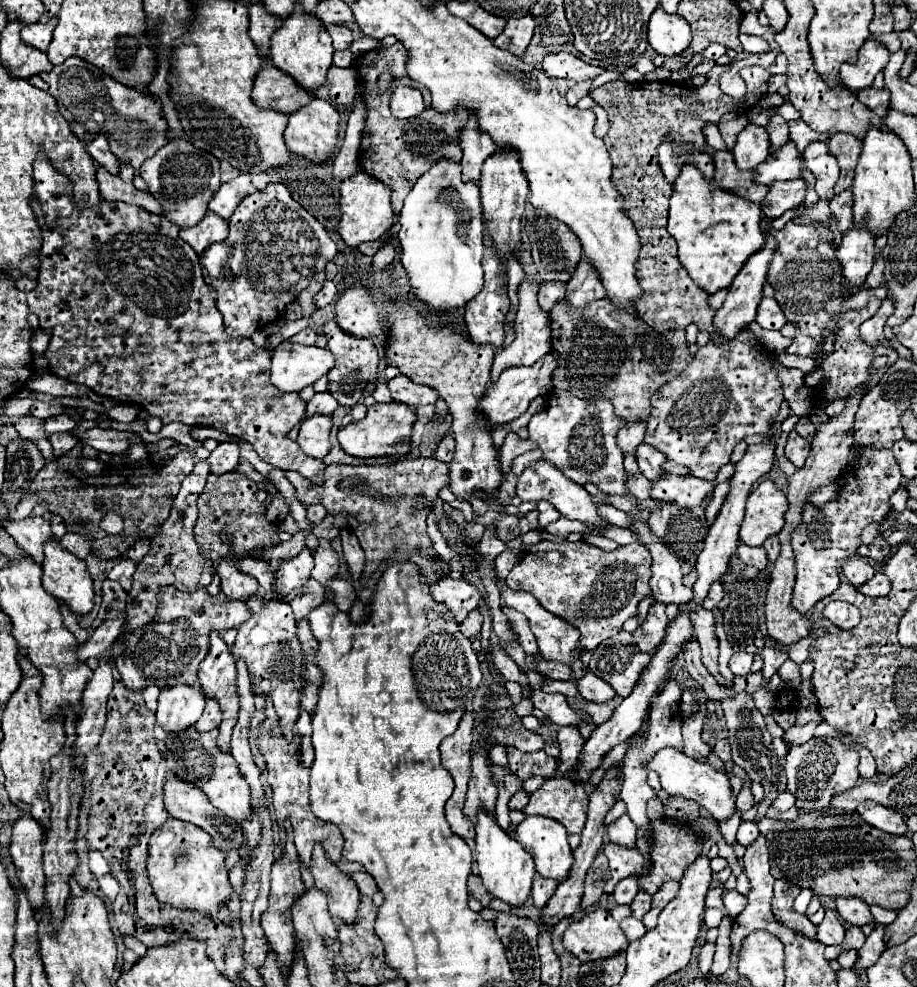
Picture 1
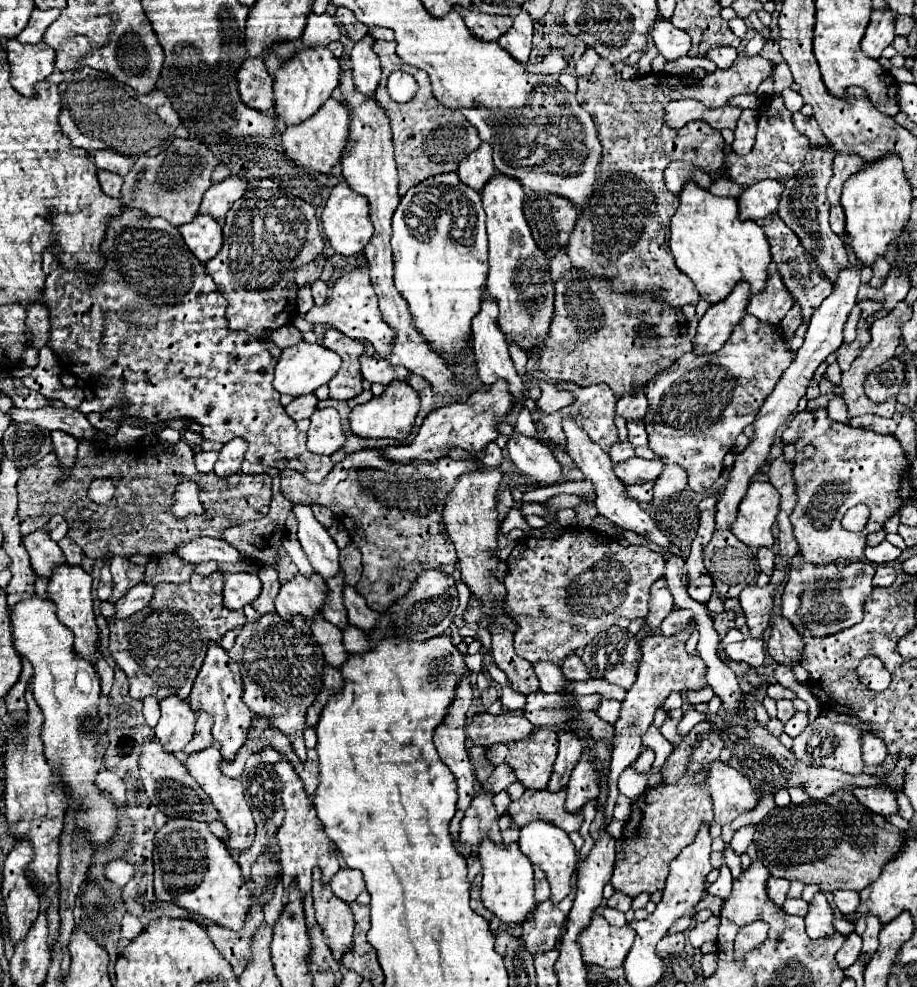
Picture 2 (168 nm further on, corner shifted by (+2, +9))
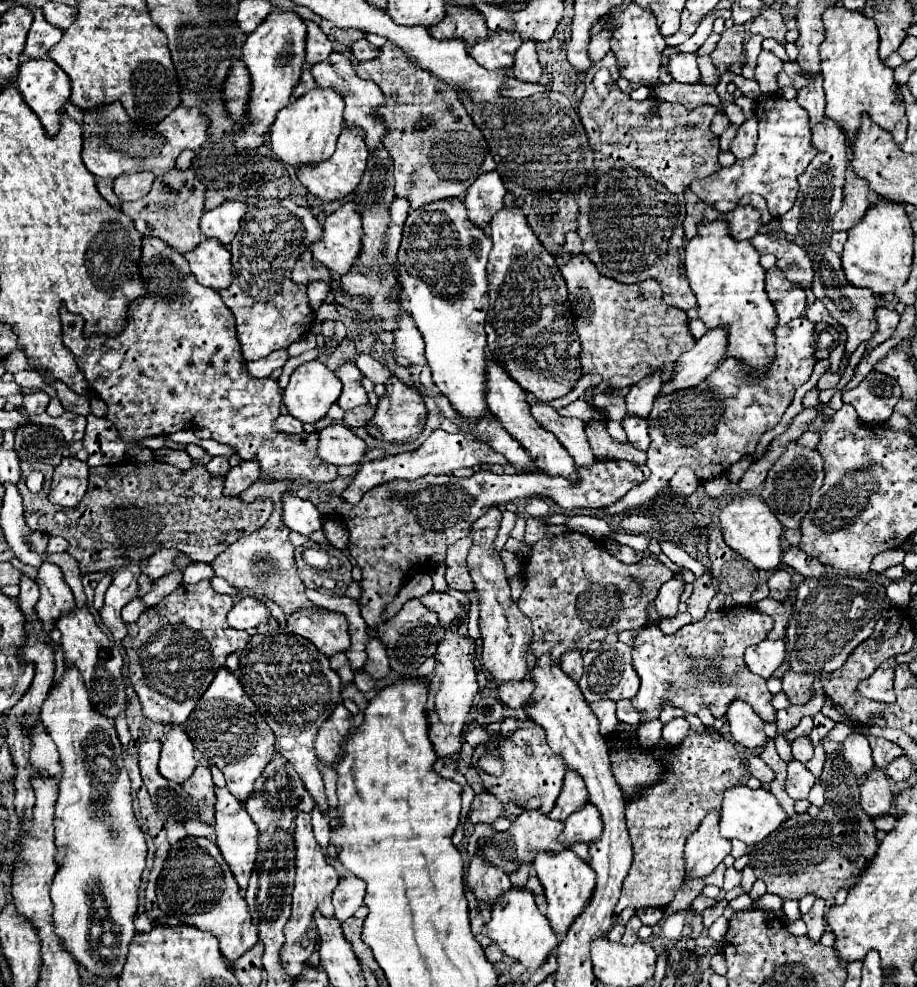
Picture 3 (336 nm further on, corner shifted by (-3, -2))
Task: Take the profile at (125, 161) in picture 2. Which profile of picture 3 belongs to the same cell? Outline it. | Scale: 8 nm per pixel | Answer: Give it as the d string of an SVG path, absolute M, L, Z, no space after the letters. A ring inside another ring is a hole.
M138 172L138 174L126 174L118 176L114 180L114 194L120 202L140 200L152 190L152 180L156 180L156 174L152 172Z

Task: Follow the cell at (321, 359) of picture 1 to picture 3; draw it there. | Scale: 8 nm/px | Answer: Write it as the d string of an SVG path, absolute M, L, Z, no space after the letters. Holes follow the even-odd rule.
M312 360L292 372L282 402L294 418L314 424L326 416L340 392L342 382L334 376L334 372L330 372L320 360Z

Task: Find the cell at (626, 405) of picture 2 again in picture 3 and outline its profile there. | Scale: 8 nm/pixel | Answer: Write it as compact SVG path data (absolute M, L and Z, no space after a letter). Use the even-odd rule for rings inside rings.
M654 372L652 376L640 380L640 384L634 384L626 396L628 412L646 418L652 410L652 404L662 388L662 374Z

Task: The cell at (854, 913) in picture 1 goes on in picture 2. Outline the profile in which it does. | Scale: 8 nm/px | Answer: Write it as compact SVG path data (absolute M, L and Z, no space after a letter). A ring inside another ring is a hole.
M865 913L865 915L857 915L853 923L855 923L855 933L859 933L863 937L863 953L873 955L879 945L879 941L877 941L879 931L881 931L879 917Z

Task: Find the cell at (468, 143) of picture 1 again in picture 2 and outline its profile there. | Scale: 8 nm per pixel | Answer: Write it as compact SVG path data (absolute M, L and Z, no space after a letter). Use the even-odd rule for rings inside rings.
M485 143L479 145L479 149L475 153L469 153L469 157L465 157L461 163L459 163L459 179L473 187L475 191L483 189L483 185L495 175L495 167L493 167L493 149Z

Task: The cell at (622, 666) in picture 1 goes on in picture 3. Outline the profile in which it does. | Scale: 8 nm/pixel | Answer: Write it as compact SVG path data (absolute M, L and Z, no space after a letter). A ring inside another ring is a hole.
M612 642L612 644L602 644L596 650L588 650L584 654L584 674L578 682L584 700L596 702L596 700L624 700L624 698L634 698L638 688L640 688L640 678L636 676L636 670L632 668L632 648L624 642Z

